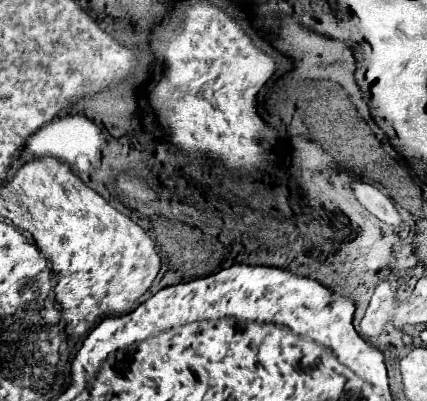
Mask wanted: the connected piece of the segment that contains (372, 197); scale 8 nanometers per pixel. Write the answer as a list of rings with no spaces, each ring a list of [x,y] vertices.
[[[354,180],[354,182],[350,184],[350,188],[352,188],[356,200],[358,200],[370,214],[374,214],[376,218],[380,218],[382,222],[386,222],[386,224],[390,224],[390,226],[400,226],[400,224],[402,224],[400,214],[396,212],[394,202],[392,202],[386,194],[382,194],[376,186],[372,186],[372,184],[364,182],[364,180]]]

